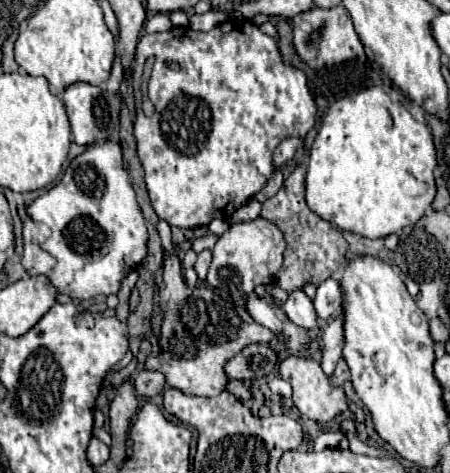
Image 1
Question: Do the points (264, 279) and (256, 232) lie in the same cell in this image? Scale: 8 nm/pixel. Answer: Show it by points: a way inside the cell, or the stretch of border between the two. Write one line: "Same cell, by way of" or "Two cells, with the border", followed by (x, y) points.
Same cell, by way of (258, 267)

